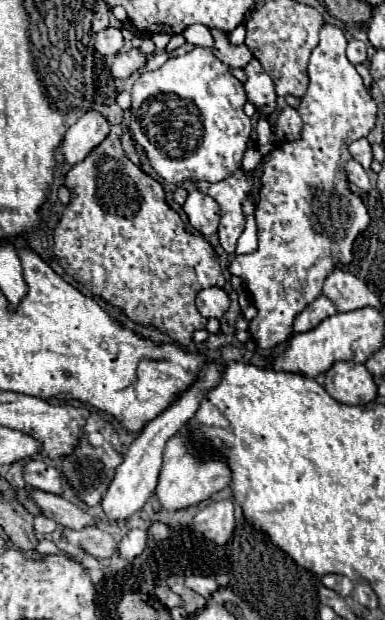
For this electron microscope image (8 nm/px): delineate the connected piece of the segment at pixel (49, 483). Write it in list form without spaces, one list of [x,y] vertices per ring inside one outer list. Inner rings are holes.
[[[32,458],[24,464],[22,468],[22,476],[26,480],[28,486],[44,490],[44,492],[52,492],[52,494],[62,494],[62,480],[60,474],[56,472],[56,468],[48,466],[44,460],[40,458]]]

